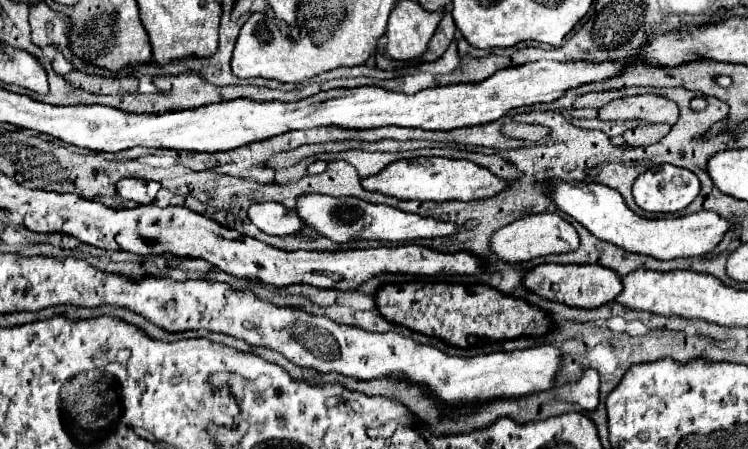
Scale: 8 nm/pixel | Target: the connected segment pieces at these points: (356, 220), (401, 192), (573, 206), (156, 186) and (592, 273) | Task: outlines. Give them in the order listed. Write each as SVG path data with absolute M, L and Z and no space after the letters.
M304 194L296 198L296 214L308 228L330 238L332 242L350 242L350 240L408 242L408 240L418 240L418 238L450 236L456 230L456 226L452 226L450 222L422 218L418 214L408 214L386 204L370 204L354 196L336 198L336 196L326 196L326 194Z
M414 158L414 160L396 160L388 164L380 174L362 180L362 186L372 192L380 192L386 196L394 196L398 200L480 200L496 196L504 190L506 182L490 174L486 168L480 168L468 160L452 160L452 158Z
M546 180L546 182L540 182L540 188L558 210L572 216L576 222L588 228L596 238L622 246L628 252L652 256L658 260L674 260L674 258L708 254L710 250L716 248L716 244L730 228L730 224L724 218L708 210L694 212L680 218L662 218L662 220L642 218L626 206L624 198L614 188L596 184L596 182Z
M124 178L116 184L116 190L124 200L134 200L138 204L152 204L160 190L160 182Z
M542 264L542 266L536 266L528 272L524 272L522 286L536 296L542 296L552 302L562 302L566 306L576 306L576 308L598 308L598 306L610 302L612 298L616 298L616 294L622 290L620 276L614 270L608 270L608 268L602 268L596 264L594 266Z

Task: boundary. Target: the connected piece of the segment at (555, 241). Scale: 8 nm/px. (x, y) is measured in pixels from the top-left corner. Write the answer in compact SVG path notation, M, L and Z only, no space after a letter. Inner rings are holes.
M534 214L534 216L524 216L512 222L510 226L498 230L496 236L490 238L490 246L506 262L526 262L538 256L574 252L580 246L580 236L574 230L574 226L558 214Z

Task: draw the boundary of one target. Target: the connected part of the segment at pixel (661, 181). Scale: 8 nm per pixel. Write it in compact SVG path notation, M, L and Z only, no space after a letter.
M660 164L640 174L632 190L634 200L642 210L654 214L674 214L684 210L698 196L700 182L686 168Z

